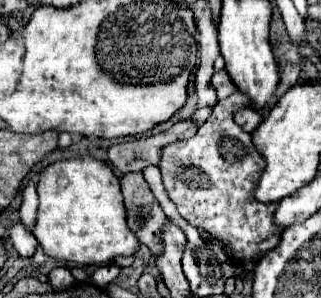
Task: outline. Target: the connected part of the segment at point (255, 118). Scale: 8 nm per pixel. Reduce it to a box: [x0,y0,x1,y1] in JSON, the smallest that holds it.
[237,109,263,133]

